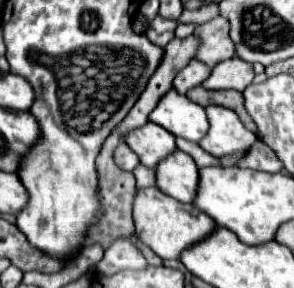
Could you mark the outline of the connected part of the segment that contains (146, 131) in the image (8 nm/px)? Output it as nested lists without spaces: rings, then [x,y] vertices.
[[[147,123],[131,131],[131,135],[127,135],[127,139],[123,141],[139,155],[141,163],[149,169],[155,169],[177,149],[175,135],[155,123]]]

